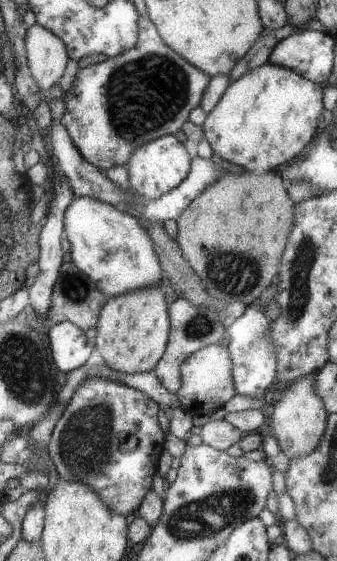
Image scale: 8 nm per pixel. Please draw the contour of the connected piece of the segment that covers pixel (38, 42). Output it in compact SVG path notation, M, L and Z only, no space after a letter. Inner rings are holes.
M34 23L26 29L24 52L30 77L45 92L58 81L65 69L68 57L64 43L56 35Z

